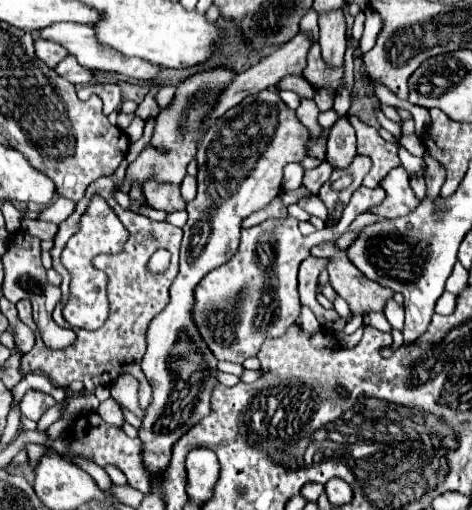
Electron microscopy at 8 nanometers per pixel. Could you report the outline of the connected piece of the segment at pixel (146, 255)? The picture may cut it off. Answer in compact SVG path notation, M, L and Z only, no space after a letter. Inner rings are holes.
M154 120L146 122L144 136L138 142L132 142L130 144L128 156L124 158L122 166L116 170L114 180L102 178L102 180L96 180L96 182L88 186L86 196L78 202L76 212L66 222L60 224L58 234L54 238L54 248L50 252L52 254L52 260L54 260L54 270L58 270L58 274L62 274L62 278L64 278L60 285L62 296L67 296L67 300L69 300L71 276L68 270L60 264L62 248L66 246L66 242L72 236L72 232L78 232L78 220L80 220L82 212L86 212L86 204L90 204L90 200L94 198L94 194L98 194L98 196L102 196L102 198L106 198L110 202L110 206L116 210L116 214L120 216L122 224L130 232L130 236L126 240L126 248L120 254L106 254L106 256L96 256L94 258L94 268L102 270L108 276L106 290L108 290L108 302L110 302L110 316L94 332L90 332L90 330L74 330L76 332L76 342L72 346L68 346L68 348L62 348L62 350L50 350L50 348L46 348L40 334L35 333L36 341L32 352L28 352L28 354L22 356L22 366L26 370L28 368L30 370L40 368L40 370L44 370L48 376L52 376L62 386L68 386L74 380L82 380L88 392L92 392L100 384L112 384L120 374L130 372L132 376L136 376L140 380L140 392L138 392L138 396L140 396L140 408L146 408L150 404L150 398L152 398L150 396L152 394L152 388L146 382L142 370L140 370L140 360L142 360L142 356L144 356L147 348L146 330L148 324L150 324L150 316L156 316L164 308L164 304L168 304L168 288L170 288L172 280L178 274L178 250L180 250L182 230L176 228L176 226L170 226L166 222L152 222L146 216L140 216L140 214L134 214L130 210L120 208L118 202L112 198L112 192L118 190L114 182L124 178L126 166L132 160L136 160L136 156L140 154L140 150L150 142L152 130L154 130ZM158 248L166 248L172 254L172 260L170 260L170 268L168 270L164 270L162 274L152 274L148 270L148 260L150 260L150 256Z

